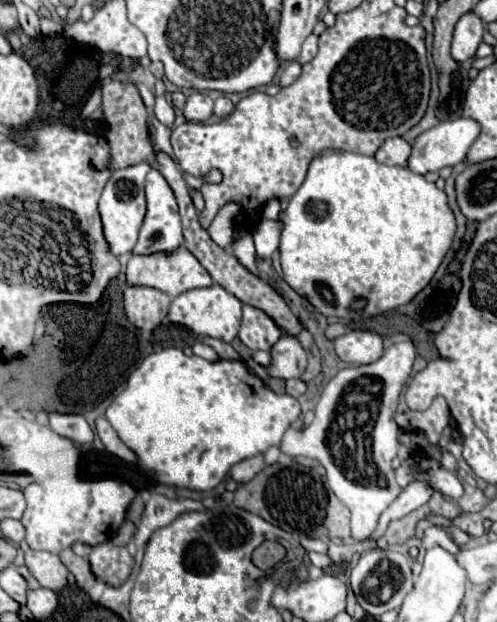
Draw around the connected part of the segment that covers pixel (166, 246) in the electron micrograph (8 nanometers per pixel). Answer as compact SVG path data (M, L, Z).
M151 170L147 174L147 214L137 238L137 244L133 248L133 254L153 254L153 252L175 252L179 246L183 246L183 232L181 232L181 216L177 210L177 200L173 196L173 190L169 188L167 180L161 176L159 170Z

